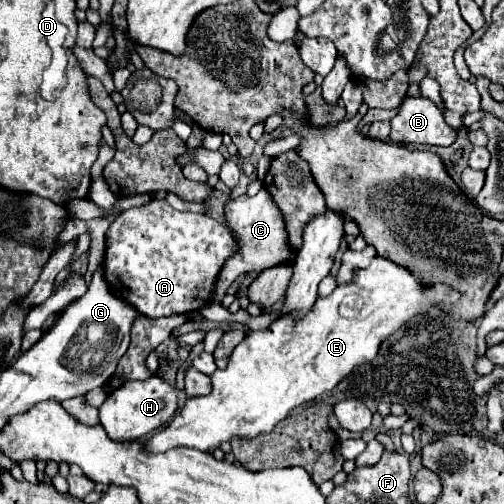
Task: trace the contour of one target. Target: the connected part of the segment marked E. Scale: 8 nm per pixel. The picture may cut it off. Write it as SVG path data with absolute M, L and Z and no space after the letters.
M376 255L370 267L354 271L352 281L338 285L328 297L318 297L306 315L284 315L274 321L268 331L250 331L246 339L234 349L228 367L212 373L212 391L208 395L190 397L172 423L146 441L146 451L164 453L174 447L192 447L210 453L222 443L230 443L232 439L254 439L258 435L266 435L296 407L318 399L326 391L332 391L346 375L350 375L354 367L376 359L380 345L400 327L408 325L414 315L426 313L432 307L454 305L460 301L460 297L462 295L446 283L418 283L418 279L406 267Z

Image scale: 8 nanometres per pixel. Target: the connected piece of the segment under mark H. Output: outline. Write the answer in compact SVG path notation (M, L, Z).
M156 375L148 381L124 383L122 387L108 393L106 401L100 407L100 425L112 441L134 441L140 439L162 425L166 425L176 413L176 391Z

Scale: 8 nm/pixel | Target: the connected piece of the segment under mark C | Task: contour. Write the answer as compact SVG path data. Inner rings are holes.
M260 189L254 197L240 195L236 199L230 199L226 203L224 215L226 215L226 223L232 229L232 235L236 241L236 251L226 259L224 267L220 269L220 273L216 277L214 301L220 301L226 295L226 289L232 285L232 281L238 275L250 273L250 271L264 271L268 267L274 267L274 265L284 263L286 259L294 257L294 251L290 251L290 247L288 247L282 213L266 189Z

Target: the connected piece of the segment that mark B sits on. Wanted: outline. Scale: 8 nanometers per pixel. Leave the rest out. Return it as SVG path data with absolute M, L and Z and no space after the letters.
M406 97L390 123L390 139L394 143L426 143L448 147L456 139L456 131L444 123L444 115L436 103L426 97Z

